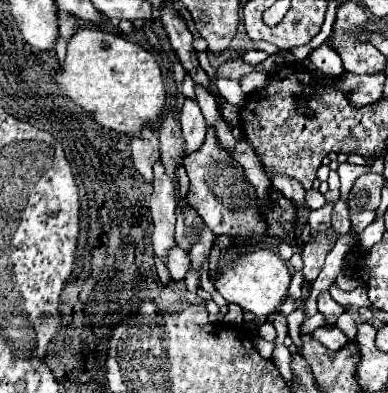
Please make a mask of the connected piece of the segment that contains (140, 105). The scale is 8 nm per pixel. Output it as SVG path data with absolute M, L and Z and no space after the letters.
M85 28L73 34L57 84L65 96L91 112L101 126L107 124L107 128L129 136L139 136L145 126L159 124L167 102L161 68L155 56L123 36L107 34L97 28Z

